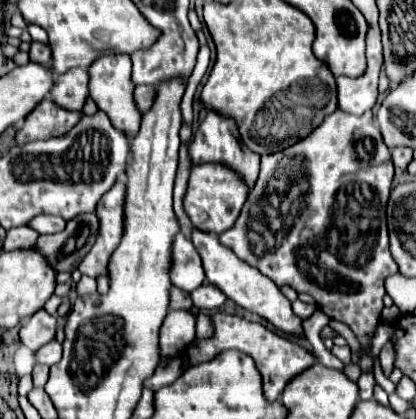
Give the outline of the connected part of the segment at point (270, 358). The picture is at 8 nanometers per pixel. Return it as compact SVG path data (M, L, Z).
M225 312L213 314L213 322L215 322L215 336L209 340L195 340L187 348L187 356L191 358L191 364L195 366L197 362L205 362L205 360L215 358L223 350L237 348L237 350L249 354L257 362L257 368L261 370L261 376L263 376L265 396L269 400L277 400L281 396L283 388L289 384L289 380L293 380L297 374L301 374L303 370L307 370L309 366L313 366L317 362L315 356L311 352L307 352L303 346L299 346L297 342L293 342L285 336L275 334L273 330L269 330L267 326L263 326L259 322L247 322L239 316L225 314Z

